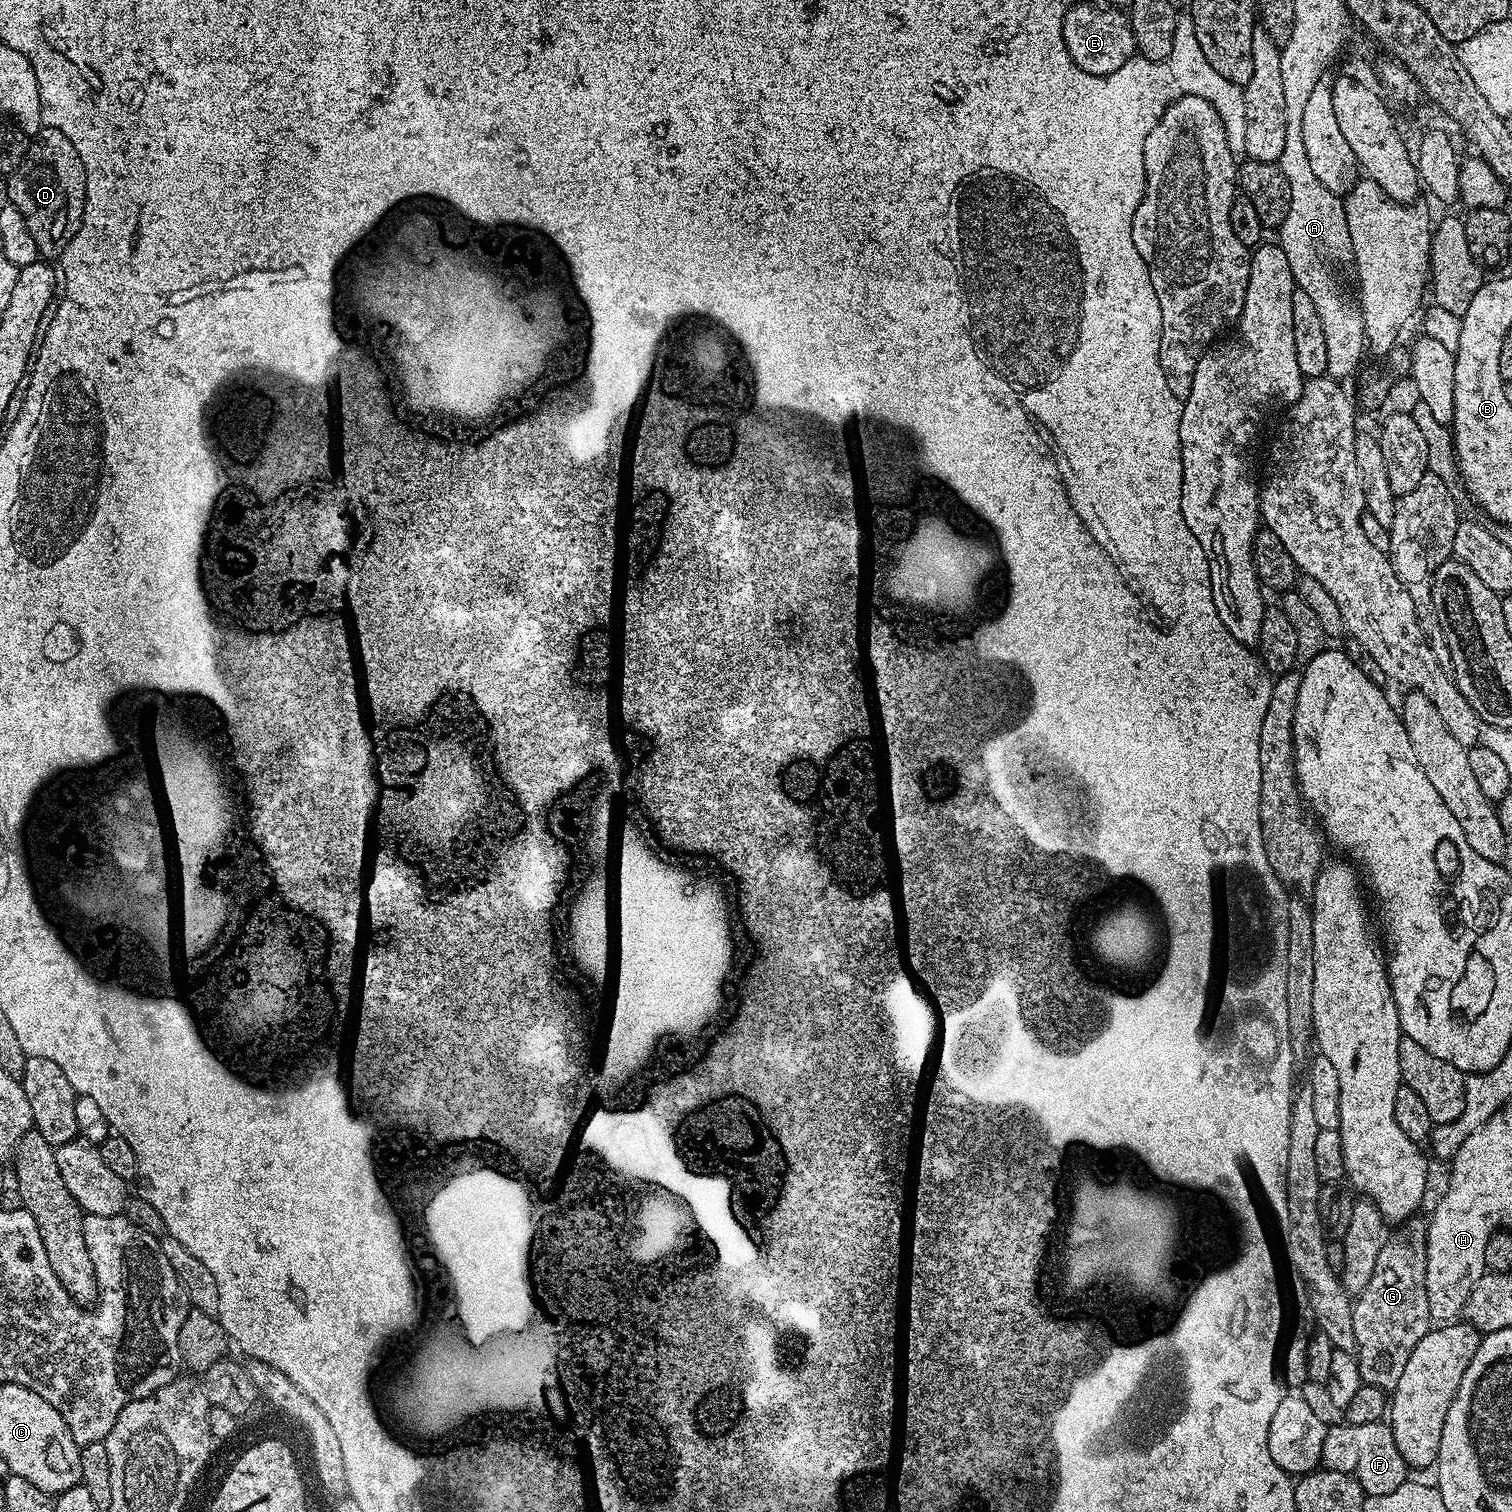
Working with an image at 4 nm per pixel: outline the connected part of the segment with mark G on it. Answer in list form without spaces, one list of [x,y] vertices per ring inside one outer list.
[[[1413,1214],[1397,1223],[1386,1238],[1386,1246],[1374,1262],[1370,1282],[1355,1297],[1354,1318],[1355,1357],[1361,1381],[1370,1386],[1391,1390],[1398,1386],[1406,1361],[1414,1354],[1414,1346],[1433,1327],[1430,1301],[1426,1299],[1426,1250],[1428,1220]]]

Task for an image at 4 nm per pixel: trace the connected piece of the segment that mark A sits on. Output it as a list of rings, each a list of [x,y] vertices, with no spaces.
[[[1304,136],[1300,137],[1296,156],[1288,156],[1288,160],[1279,160],[1278,163],[1283,176],[1290,182],[1290,210],[1279,226],[1278,243],[1289,259],[1290,272],[1294,275],[1297,288],[1305,290],[1317,307],[1326,337],[1326,374],[1340,382],[1357,370],[1368,350],[1362,313],[1353,301],[1348,300],[1329,261],[1334,254],[1340,254],[1343,250],[1345,253],[1349,245],[1350,232],[1344,200],[1315,177]]]

